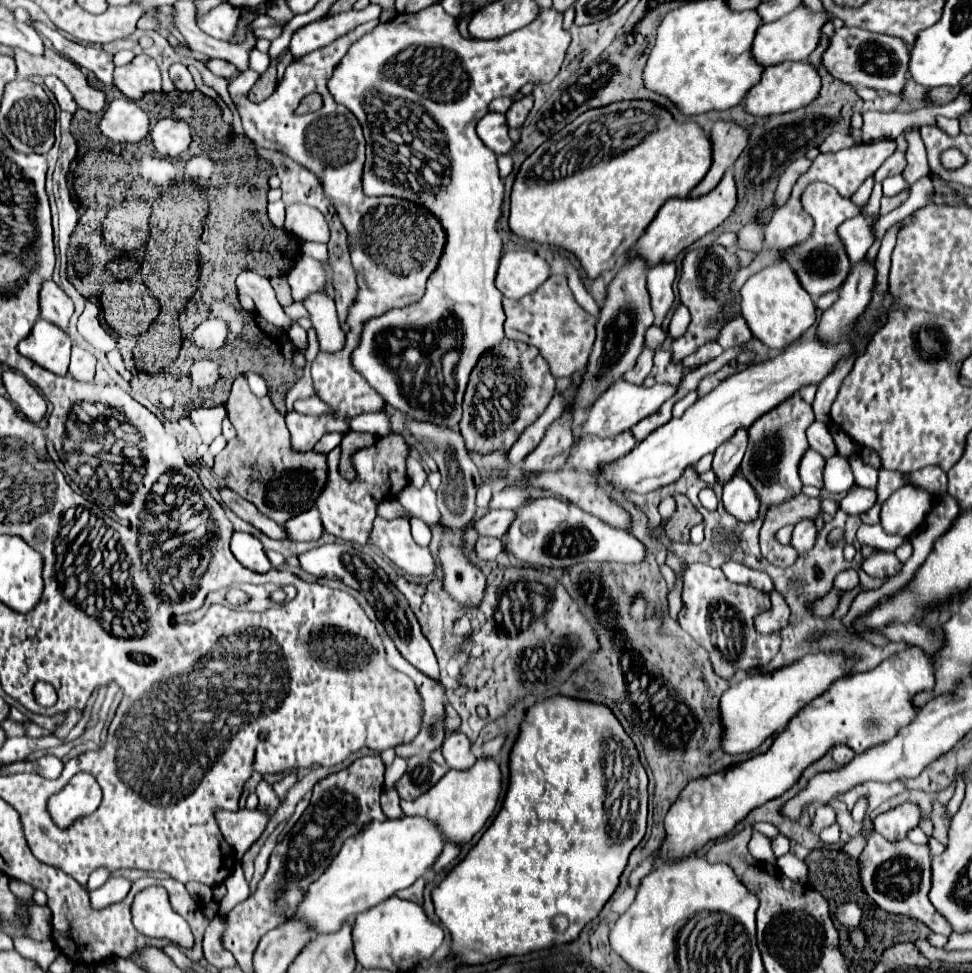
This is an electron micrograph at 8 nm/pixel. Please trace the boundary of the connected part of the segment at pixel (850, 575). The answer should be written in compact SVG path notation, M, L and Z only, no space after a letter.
M845 570L845 572L839 572L833 580L833 588L841 590L841 592L847 592L847 590L853 590L855 586L859 584L859 578L857 578L857 572L855 570Z

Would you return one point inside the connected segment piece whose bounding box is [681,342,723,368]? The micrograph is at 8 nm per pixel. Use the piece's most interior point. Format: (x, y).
(711, 350)

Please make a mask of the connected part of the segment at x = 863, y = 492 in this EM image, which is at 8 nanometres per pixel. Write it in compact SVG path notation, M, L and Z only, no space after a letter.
M853 486L845 498L841 500L839 508L847 514L863 514L867 512L873 504L877 502L877 490L871 490L871 488L861 488L861 486Z

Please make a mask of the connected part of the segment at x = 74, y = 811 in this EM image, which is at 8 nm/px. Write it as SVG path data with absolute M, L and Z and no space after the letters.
M85 772L73 776L69 784L47 800L47 812L59 828L69 828L77 818L95 812L101 800L95 778Z

